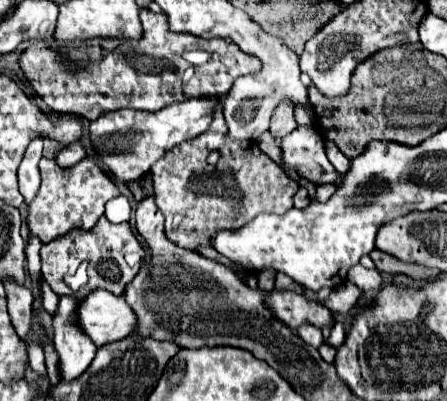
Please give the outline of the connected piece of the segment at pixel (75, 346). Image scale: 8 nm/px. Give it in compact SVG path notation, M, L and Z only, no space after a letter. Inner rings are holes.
M60 296L58 314L54 320L54 348L58 354L58 372L62 382L76 380L92 362L96 354L94 342L74 324L76 298Z

